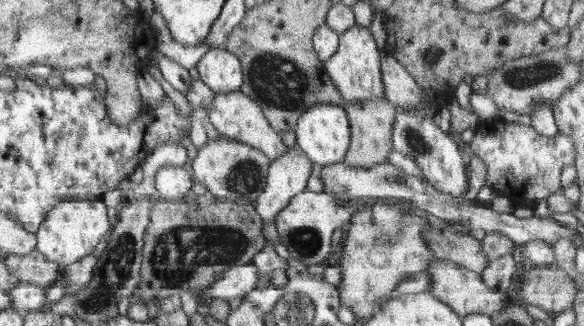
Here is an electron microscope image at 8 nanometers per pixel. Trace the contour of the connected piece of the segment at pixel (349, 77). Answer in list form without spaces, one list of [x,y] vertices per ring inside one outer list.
[[[356,24],[352,30],[344,33],[340,39],[340,47],[332,58],[326,62],[327,72],[344,97],[344,105],[362,103],[368,99],[386,97],[384,81],[382,81],[382,65],[380,65],[380,47],[376,45],[369,27]]]

